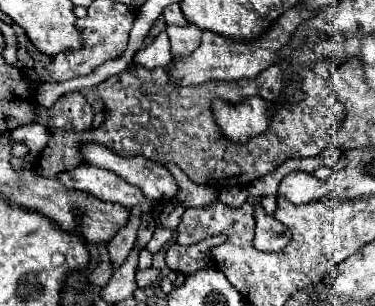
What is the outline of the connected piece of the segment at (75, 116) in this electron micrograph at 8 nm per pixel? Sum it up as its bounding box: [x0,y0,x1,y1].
[35,91,93,131]

